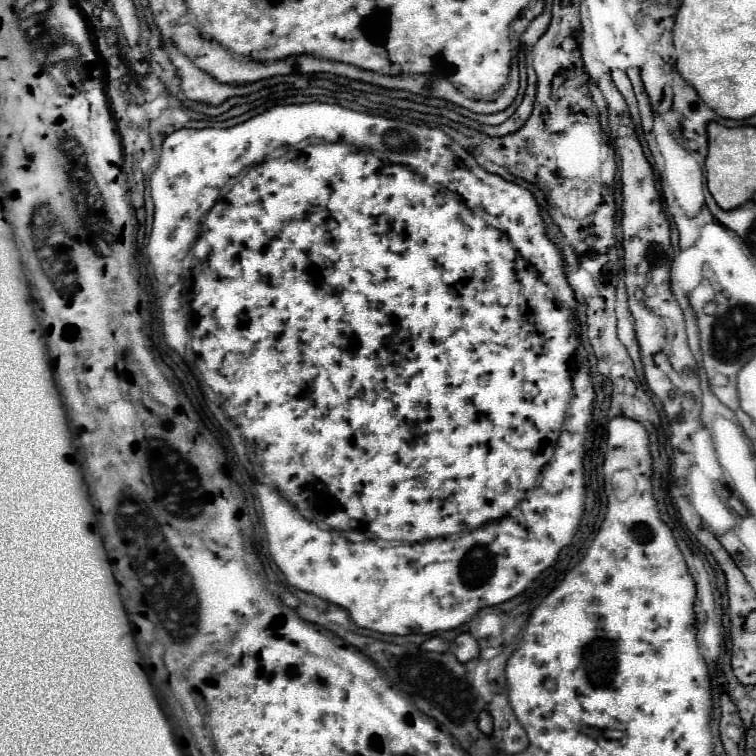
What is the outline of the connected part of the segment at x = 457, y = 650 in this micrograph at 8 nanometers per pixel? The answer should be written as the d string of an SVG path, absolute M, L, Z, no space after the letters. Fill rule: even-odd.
M461 633L455 637L453 645L451 645L451 651L453 655L459 659L459 661L471 661L475 657L479 657L479 645L475 641L475 637L471 637L469 633Z

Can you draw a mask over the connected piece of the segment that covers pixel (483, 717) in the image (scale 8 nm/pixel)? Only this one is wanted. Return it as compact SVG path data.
M487 711L479 713L477 725L479 725L479 731L481 731L483 735L487 735L487 737L491 737L491 735L493 735L493 719L491 719L491 715L489 715Z

